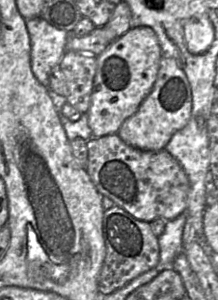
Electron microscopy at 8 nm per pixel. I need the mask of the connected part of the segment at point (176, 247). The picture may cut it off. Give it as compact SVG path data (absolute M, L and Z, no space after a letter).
M186 212L167 221L164 232L158 237L160 255L156 268L159 273L164 270L173 270L176 257L183 253L182 235L185 224Z

